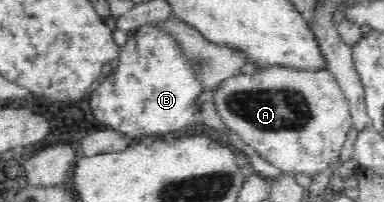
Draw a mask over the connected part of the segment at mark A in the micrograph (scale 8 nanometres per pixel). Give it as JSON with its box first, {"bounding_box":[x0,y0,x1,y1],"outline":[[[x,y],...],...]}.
{"bounding_box":[213,64,352,177],"outline":[[[271,64],[257,68],[253,74],[237,74],[227,78],[213,96],[217,113],[227,128],[258,154],[279,168],[281,174],[306,173],[310,177],[338,166],[339,155],[346,136],[352,128],[348,100],[339,87],[336,77],[327,68],[291,68],[287,64]]]}

